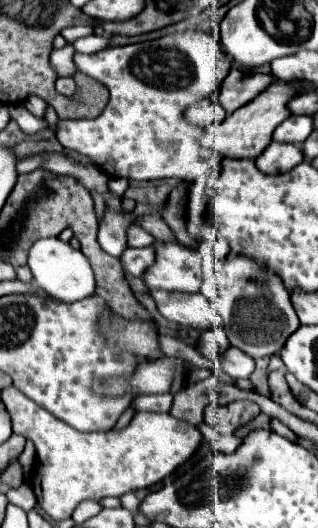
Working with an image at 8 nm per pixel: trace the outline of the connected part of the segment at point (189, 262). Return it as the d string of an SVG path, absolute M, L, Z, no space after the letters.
M155 242L157 264L145 272L145 284L161 290L177 292L199 292L203 282L203 268L199 252L183 244Z

